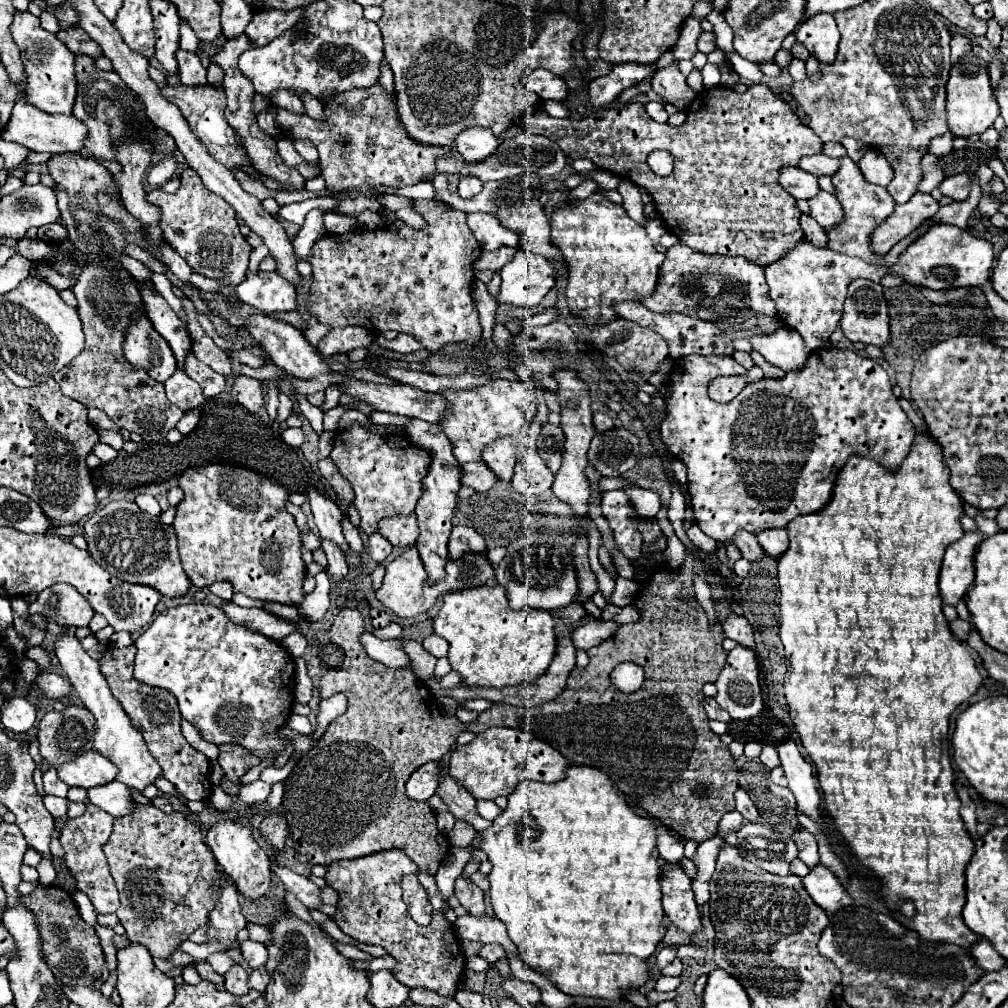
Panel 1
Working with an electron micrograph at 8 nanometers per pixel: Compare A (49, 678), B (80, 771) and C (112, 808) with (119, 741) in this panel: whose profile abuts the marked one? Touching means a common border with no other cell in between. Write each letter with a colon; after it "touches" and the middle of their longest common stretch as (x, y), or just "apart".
A: touches (68, 680)
B: touches (109, 759)
C: touches (122, 782)

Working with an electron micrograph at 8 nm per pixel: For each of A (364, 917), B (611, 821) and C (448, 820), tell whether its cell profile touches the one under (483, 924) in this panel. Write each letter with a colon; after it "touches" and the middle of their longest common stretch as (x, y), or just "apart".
A: touches (455, 933)
B: touches (507, 934)
C: apart

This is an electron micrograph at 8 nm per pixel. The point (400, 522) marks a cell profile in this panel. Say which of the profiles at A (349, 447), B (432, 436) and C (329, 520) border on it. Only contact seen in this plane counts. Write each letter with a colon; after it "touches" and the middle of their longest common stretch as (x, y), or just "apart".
A: touches (392, 515)
B: touches (418, 527)
C: apart

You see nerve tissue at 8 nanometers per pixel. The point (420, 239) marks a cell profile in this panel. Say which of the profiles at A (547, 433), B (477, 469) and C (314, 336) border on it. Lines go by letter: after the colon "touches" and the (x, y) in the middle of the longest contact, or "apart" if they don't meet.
A: apart
B: apart
C: touches (325, 324)

